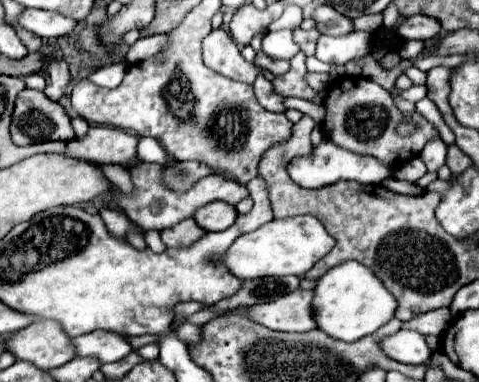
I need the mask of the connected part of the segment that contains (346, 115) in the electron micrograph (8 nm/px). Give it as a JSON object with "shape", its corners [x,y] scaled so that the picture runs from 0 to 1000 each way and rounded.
{"shape":[[[716,202],[712,212],[695,217],[674,264],[674,280],[678,280],[678,312],[670,322],[670,338],[678,359],[687,359],[699,380],[729,390],[737,401],[779,406],[812,437],[825,437],[829,427],[841,427],[854,411],[875,406],[879,385],[900,359],[916,353],[912,338],[875,296],[858,301],[866,343],[858,353],[833,353],[829,327],[846,312],[841,296],[825,280],[812,238],[804,238],[795,223],[762,202]]]}

